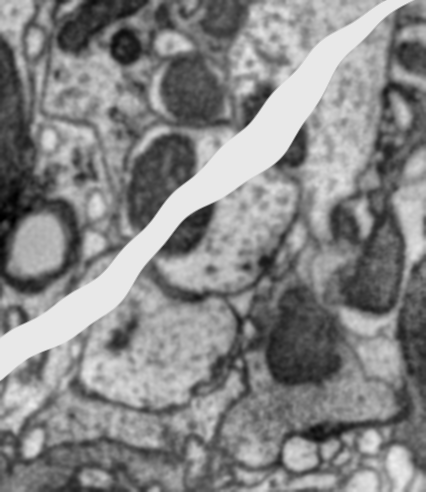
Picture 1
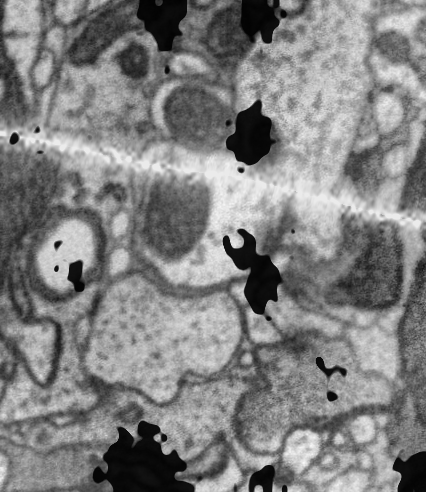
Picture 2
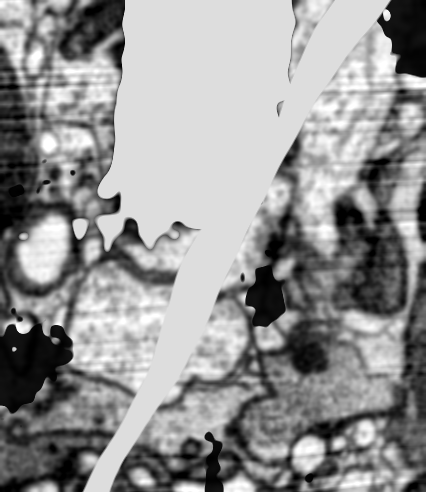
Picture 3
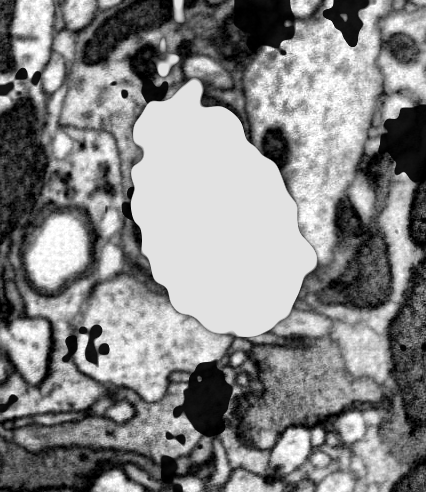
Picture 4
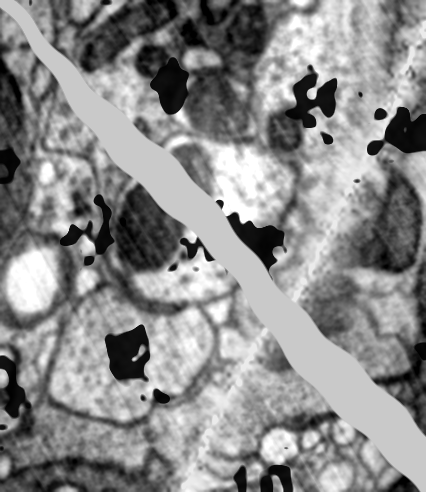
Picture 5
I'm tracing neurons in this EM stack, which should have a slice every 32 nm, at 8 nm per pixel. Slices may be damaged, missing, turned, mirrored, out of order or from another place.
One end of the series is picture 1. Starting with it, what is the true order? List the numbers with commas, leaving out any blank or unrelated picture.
1, 5, 3, 2, 4

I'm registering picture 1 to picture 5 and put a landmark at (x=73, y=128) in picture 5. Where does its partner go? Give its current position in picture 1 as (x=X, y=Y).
(x=72, y=91)

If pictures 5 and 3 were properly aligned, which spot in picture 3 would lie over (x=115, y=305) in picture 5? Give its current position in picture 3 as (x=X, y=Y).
(x=117, y=273)

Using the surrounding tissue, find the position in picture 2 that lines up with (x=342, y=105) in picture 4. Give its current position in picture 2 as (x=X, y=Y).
(x=332, y=103)

